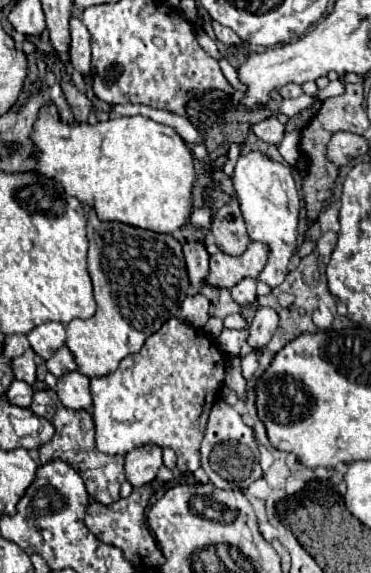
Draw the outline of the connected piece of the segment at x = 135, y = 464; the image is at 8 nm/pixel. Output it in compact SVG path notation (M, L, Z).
M147 444L143 448L135 448L125 456L125 474L133 488L145 486L155 480L157 470L161 468L161 448L155 444Z

